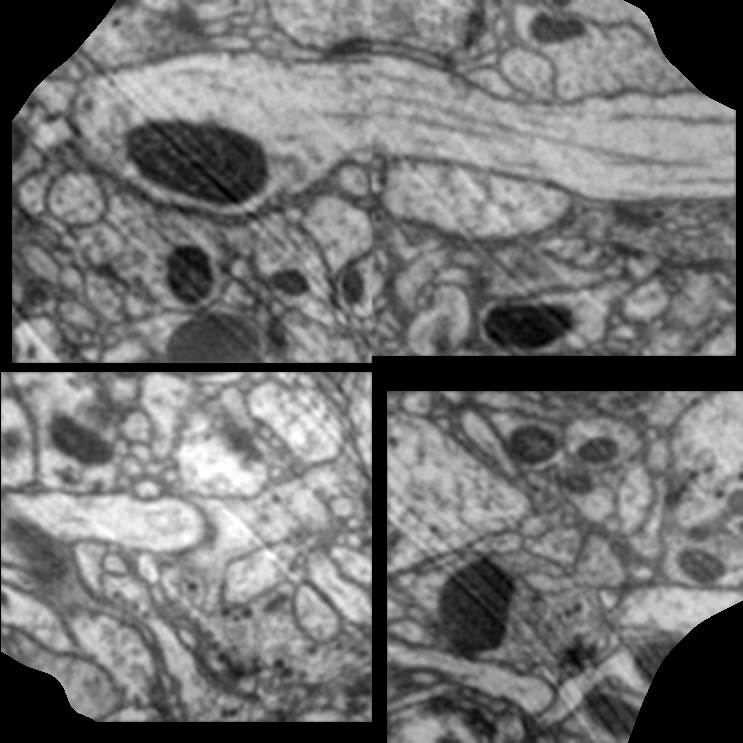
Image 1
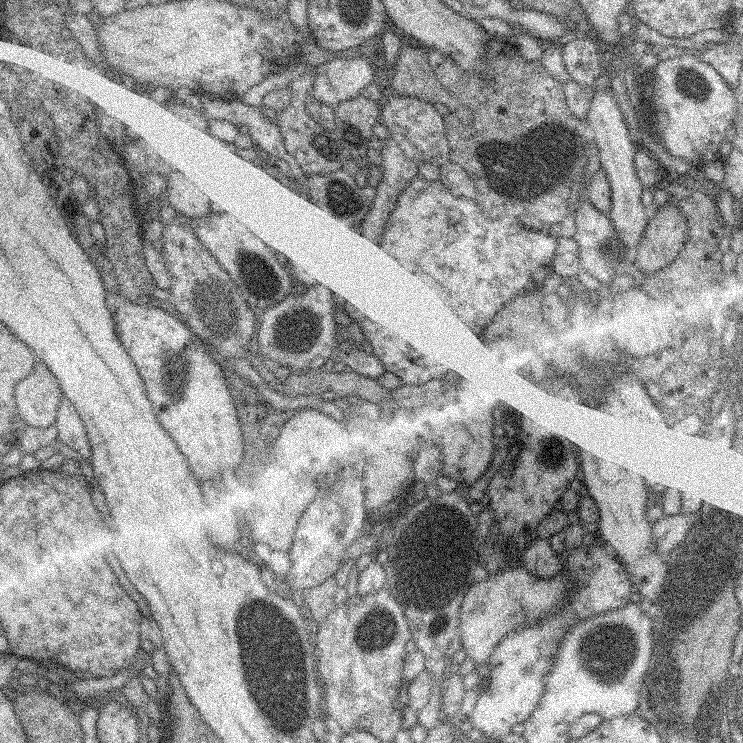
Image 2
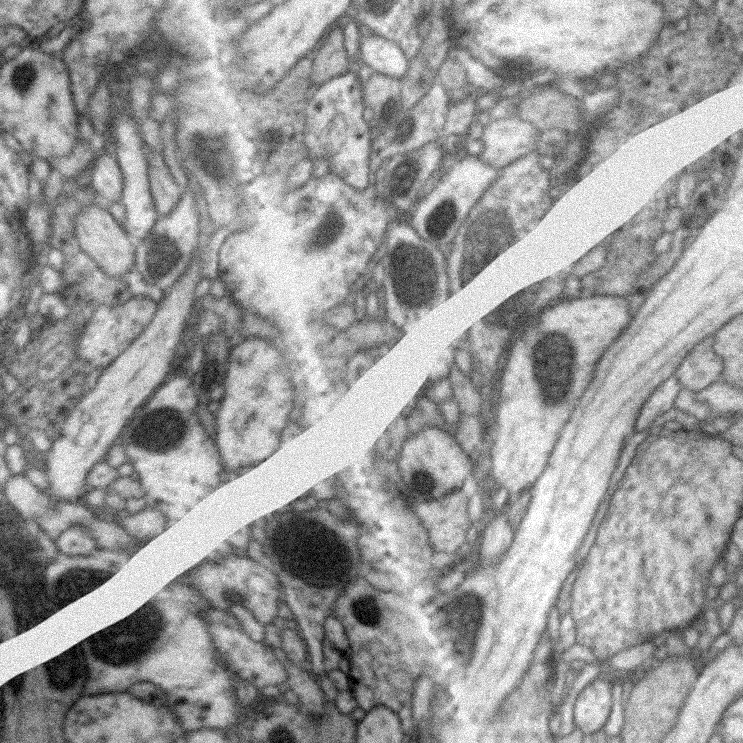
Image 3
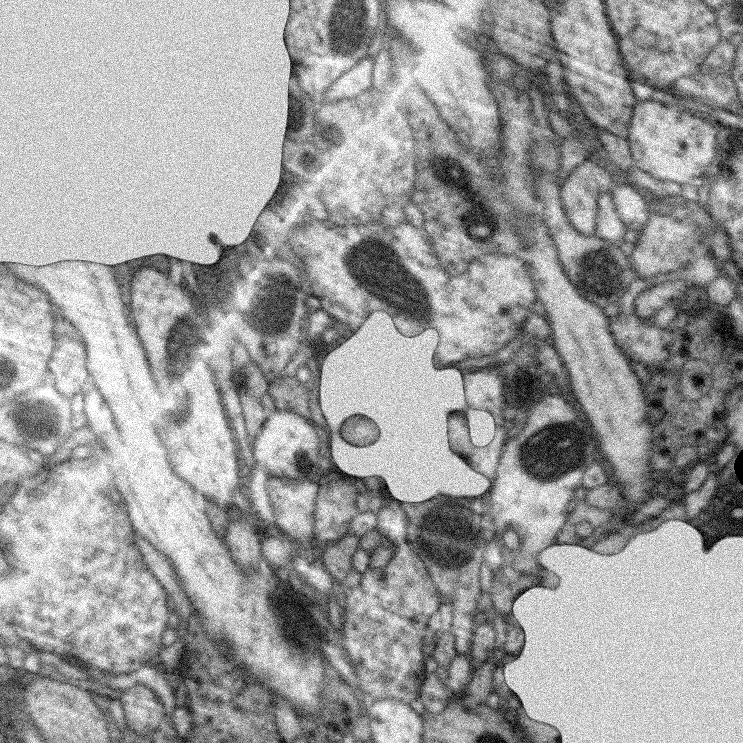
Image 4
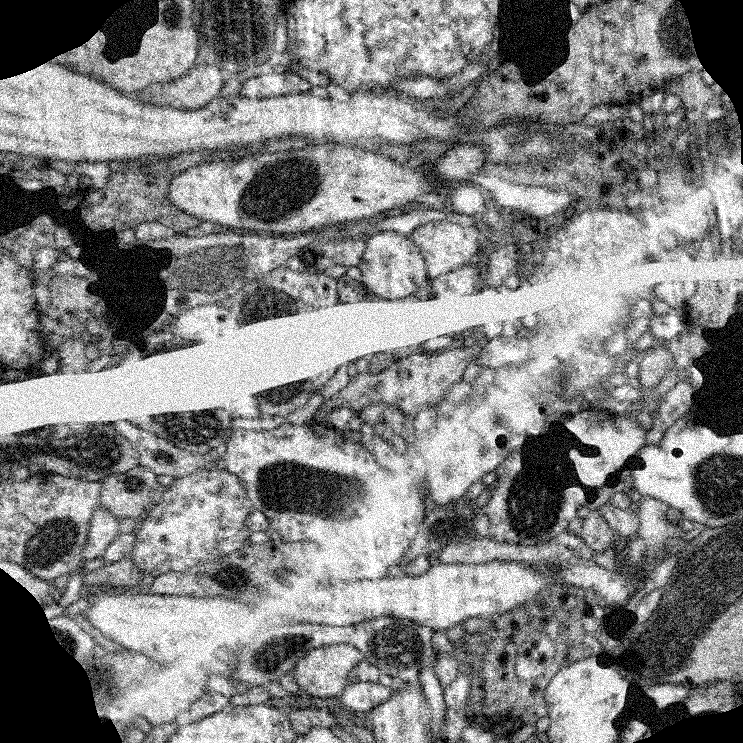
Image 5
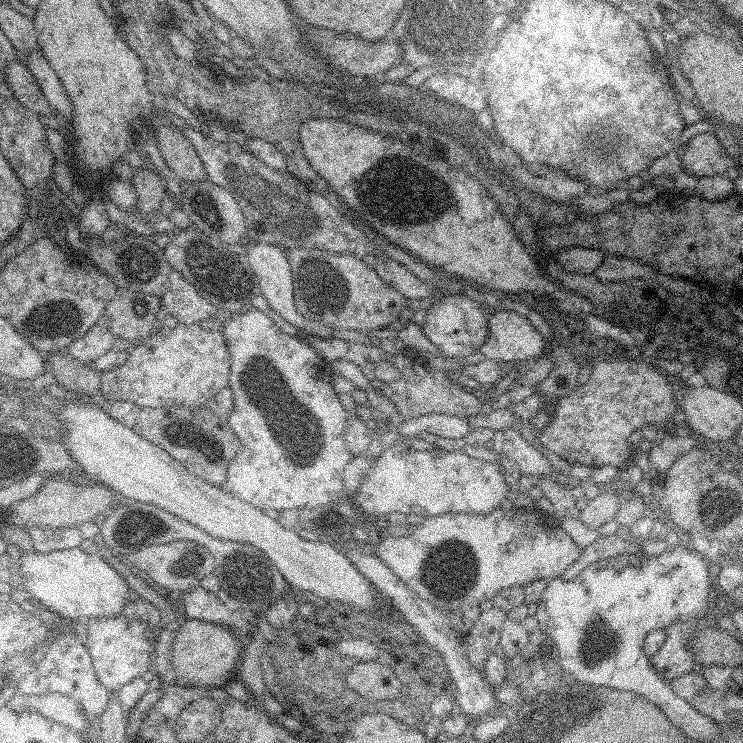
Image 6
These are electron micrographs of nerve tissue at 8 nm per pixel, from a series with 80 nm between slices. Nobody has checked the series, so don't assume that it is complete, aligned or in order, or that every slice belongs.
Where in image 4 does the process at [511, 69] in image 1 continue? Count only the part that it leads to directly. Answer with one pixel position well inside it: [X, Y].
[68, 369]

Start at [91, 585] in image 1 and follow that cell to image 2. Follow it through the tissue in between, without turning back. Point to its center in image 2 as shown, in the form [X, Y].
[670, 531]

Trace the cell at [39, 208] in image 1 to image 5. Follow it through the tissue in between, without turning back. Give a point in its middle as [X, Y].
[730, 202]

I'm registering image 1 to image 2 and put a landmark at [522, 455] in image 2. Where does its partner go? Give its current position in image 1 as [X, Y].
[230, 447]

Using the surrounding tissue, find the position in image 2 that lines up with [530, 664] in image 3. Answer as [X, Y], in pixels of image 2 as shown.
[186, 683]

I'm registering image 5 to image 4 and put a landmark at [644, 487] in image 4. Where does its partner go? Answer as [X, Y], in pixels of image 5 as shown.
[604, 570]

